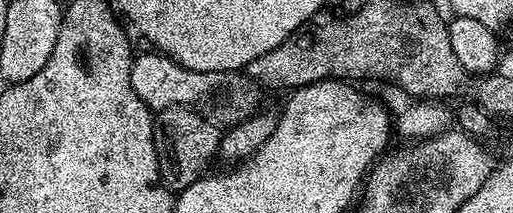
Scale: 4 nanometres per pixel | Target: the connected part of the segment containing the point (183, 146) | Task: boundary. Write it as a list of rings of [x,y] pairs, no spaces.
[[[171,106],[155,112],[152,120],[154,133],[154,149],[158,153],[158,169],[161,182],[170,191],[184,191],[197,179],[203,176],[204,168],[213,157],[219,154],[223,130],[210,124],[200,112],[191,107]]]

